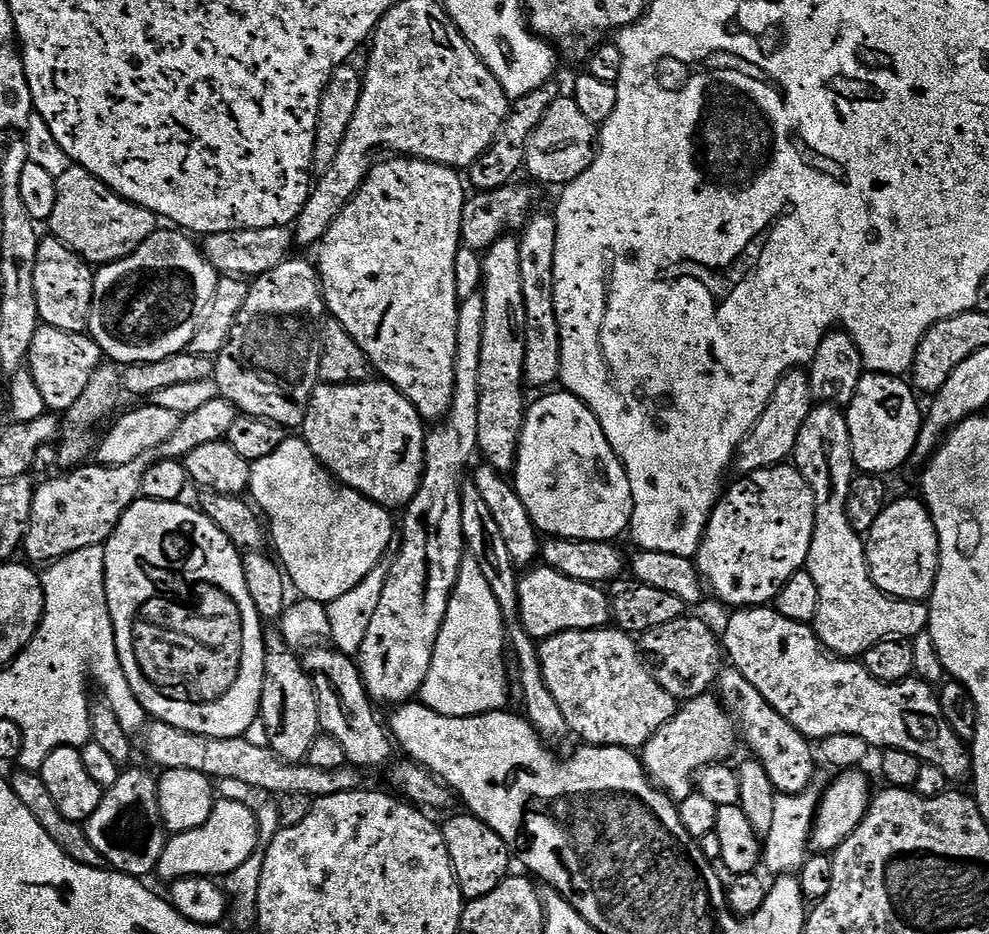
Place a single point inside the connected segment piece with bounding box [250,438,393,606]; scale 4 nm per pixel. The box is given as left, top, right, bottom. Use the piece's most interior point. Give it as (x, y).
(329, 537)

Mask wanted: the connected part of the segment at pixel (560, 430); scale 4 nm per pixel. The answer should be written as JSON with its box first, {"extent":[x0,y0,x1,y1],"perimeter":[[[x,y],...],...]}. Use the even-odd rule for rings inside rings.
{"extent":[514,390,632,541],"perimeter":[[[567,390],[552,392],[527,409],[524,429],[516,450],[514,489],[533,524],[541,533],[563,536],[569,540],[615,541],[632,518],[632,491],[628,473],[616,451],[610,446],[598,418],[582,401]]]}

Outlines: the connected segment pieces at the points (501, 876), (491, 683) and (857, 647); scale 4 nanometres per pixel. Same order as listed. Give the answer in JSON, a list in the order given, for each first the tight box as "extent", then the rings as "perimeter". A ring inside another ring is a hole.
[{"extent":[442,814,510,900],"perimeter":[[[471,814],[463,815],[449,815],[447,817],[449,820],[443,821],[442,831],[461,894],[468,900],[477,900],[490,894],[490,890],[494,890],[510,875],[508,868],[510,849],[508,843],[485,820]]]},{"extent":[419,558,508,716],"perimeter":[[[464,558],[448,598],[448,609],[440,624],[433,660],[419,690],[419,699],[440,716],[454,716],[458,710],[479,709],[476,707],[480,700],[506,699],[508,684],[504,681],[503,652],[506,652],[506,637],[498,602],[486,578],[482,578],[476,559]]]},{"extent":[794,403,929,658],"perimeter":[[[817,403],[812,413],[806,418],[802,430],[796,439],[794,453],[794,467],[804,475],[804,481],[812,487],[816,499],[816,525],[808,551],[806,570],[810,578],[814,578],[814,586],[818,586],[818,610],[814,621],[814,631],[821,644],[829,653],[840,658],[860,658],[864,651],[874,642],[885,640],[888,636],[897,638],[915,638],[919,632],[928,627],[929,605],[915,600],[898,600],[895,596],[888,596],[872,580],[868,571],[868,554],[865,541],[852,529],[848,521],[848,495],[852,492],[852,443],[848,429],[847,415],[839,407]]]}]

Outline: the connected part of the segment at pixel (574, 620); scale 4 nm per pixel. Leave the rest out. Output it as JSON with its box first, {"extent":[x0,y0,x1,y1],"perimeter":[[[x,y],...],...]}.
{"extent":[520,566,610,642],"perimeter":[[[547,566],[539,567],[520,576],[520,617],[533,640],[543,642],[563,632],[609,627],[610,596],[603,587],[558,574]]]}

